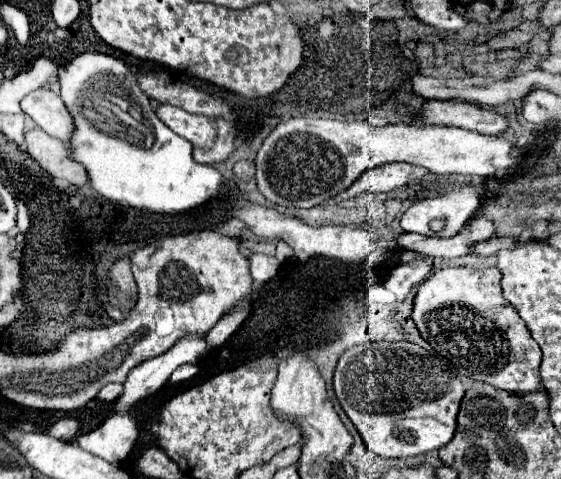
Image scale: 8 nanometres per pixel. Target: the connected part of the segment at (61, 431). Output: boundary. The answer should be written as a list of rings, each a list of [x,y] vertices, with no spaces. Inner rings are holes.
[[[62,418],[50,428],[50,436],[64,440],[64,442],[70,442],[76,436],[76,432],[78,432],[78,420],[76,418]]]

